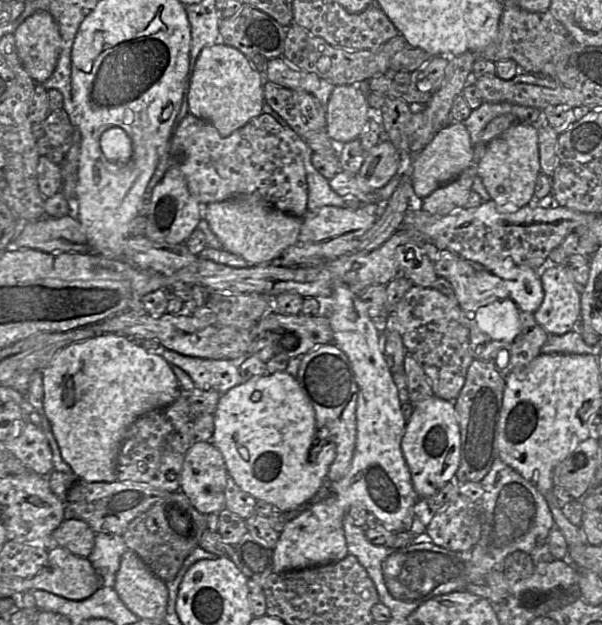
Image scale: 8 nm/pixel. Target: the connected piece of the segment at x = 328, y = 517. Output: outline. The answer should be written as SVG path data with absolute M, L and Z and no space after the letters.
M345 283L334 284L330 299L332 303L328 318L333 343L349 359L358 386L355 451L345 476L338 482L332 482L331 494L287 522L280 532L273 548L274 573L327 565L345 558L349 553L343 519L353 504L364 504L387 530L409 531L414 519L414 506L419 499L401 448L407 422L393 374L383 354L387 331L379 333L359 294Z

